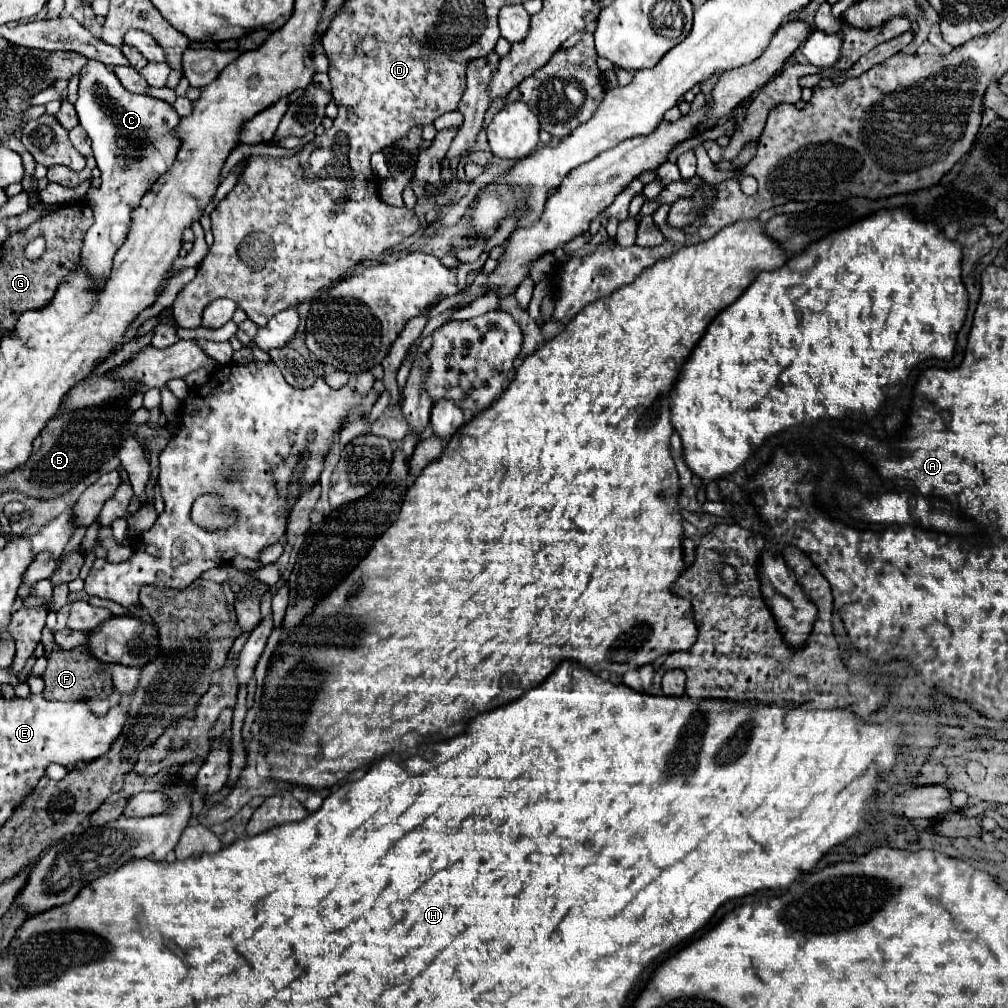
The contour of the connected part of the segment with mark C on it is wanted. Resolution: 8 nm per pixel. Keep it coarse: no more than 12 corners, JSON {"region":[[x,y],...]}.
{"region":[[87,60],[77,96],[101,186],[81,258],[101,280],[175,160],[179,116]]}

